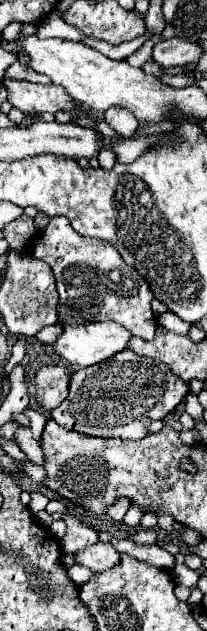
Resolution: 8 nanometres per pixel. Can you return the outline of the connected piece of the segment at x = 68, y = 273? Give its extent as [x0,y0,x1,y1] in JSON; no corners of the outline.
[30,217,156,339]

